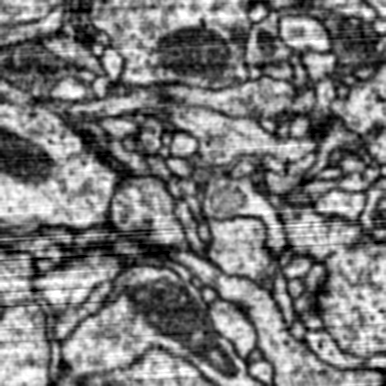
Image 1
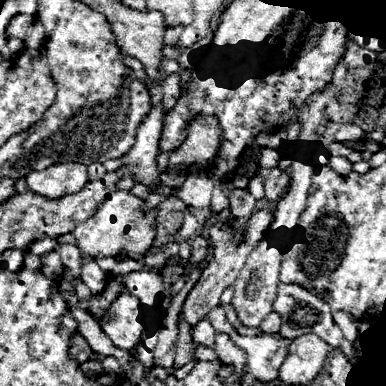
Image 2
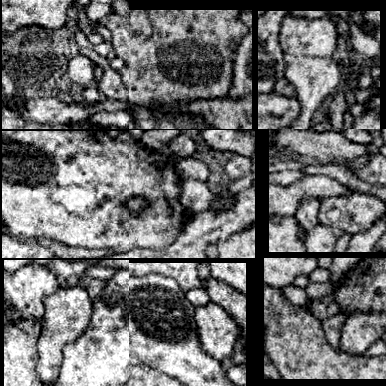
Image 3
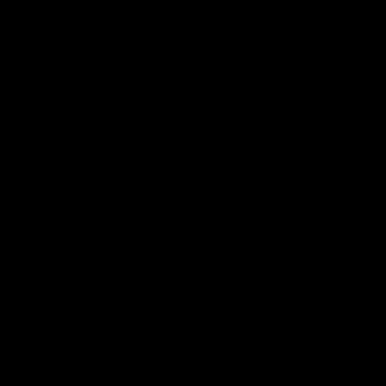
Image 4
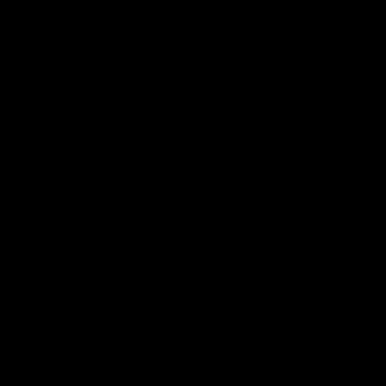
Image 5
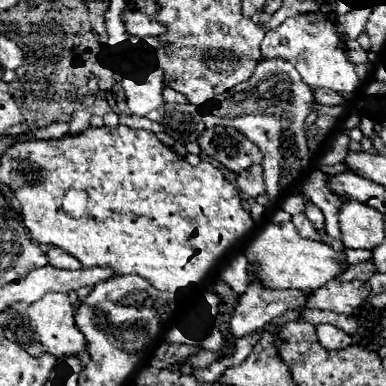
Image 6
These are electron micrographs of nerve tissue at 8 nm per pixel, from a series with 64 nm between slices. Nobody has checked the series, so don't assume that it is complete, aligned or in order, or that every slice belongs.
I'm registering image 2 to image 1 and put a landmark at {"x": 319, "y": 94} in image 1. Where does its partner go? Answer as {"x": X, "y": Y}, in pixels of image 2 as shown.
{"x": 240, "y": 346}

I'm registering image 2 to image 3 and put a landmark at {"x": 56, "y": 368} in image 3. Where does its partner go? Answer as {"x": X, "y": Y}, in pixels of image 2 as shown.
{"x": 83, "y": 0}

